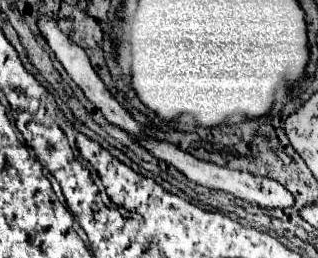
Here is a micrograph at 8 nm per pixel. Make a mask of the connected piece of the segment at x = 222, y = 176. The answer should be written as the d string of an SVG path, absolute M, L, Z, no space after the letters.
M154 138L150 140L140 140L140 144L152 152L156 158L172 164L174 168L178 168L188 180L200 184L200 186L206 186L206 188L214 188L214 190L224 190L224 192L230 192L232 196L240 198L240 200L246 200L246 202L252 202L260 208L292 208L294 206L294 198L292 194L278 182L270 180L270 178L262 178L262 176L254 176L250 172L240 172L240 170L230 170L230 168L222 168L222 166L216 166L212 162L206 162L206 160L198 160L194 158L192 154L180 150L178 146L174 144L168 144L168 142L158 142Z

